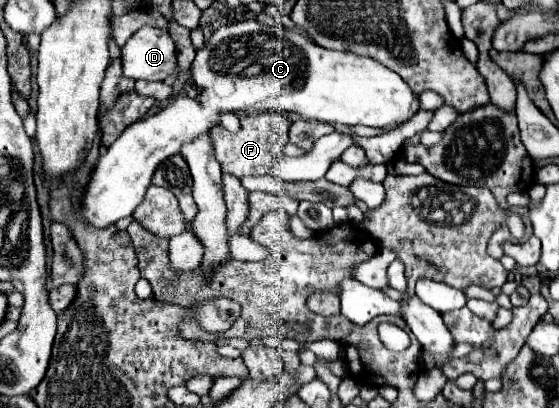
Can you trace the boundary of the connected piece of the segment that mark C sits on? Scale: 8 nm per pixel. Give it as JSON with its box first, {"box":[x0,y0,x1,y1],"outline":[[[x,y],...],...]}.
{"box":[80,20,420,228],"outline":[[[258,20],[234,22],[218,28],[204,44],[204,48],[196,52],[196,58],[192,62],[192,80],[200,92],[196,98],[178,96],[170,100],[170,104],[158,114],[146,116],[144,120],[138,120],[136,124],[126,128],[120,134],[120,138],[116,138],[116,142],[106,150],[106,154],[98,158],[80,202],[80,214],[86,224],[92,224],[96,228],[108,228],[114,226],[120,218],[132,216],[136,206],[144,200],[146,188],[152,182],[156,166],[168,156],[178,154],[184,142],[190,142],[192,138],[212,130],[218,124],[220,112],[242,114],[242,112],[268,110],[268,112],[298,114],[306,120],[318,120],[328,124],[346,124],[346,126],[364,124],[364,126],[384,128],[392,124],[402,124],[420,110],[418,96],[394,70],[386,68],[384,64],[352,52],[326,50],[322,46],[308,42],[302,34],[292,32],[290,28],[286,30],[270,28],[266,24],[260,24]]]}

